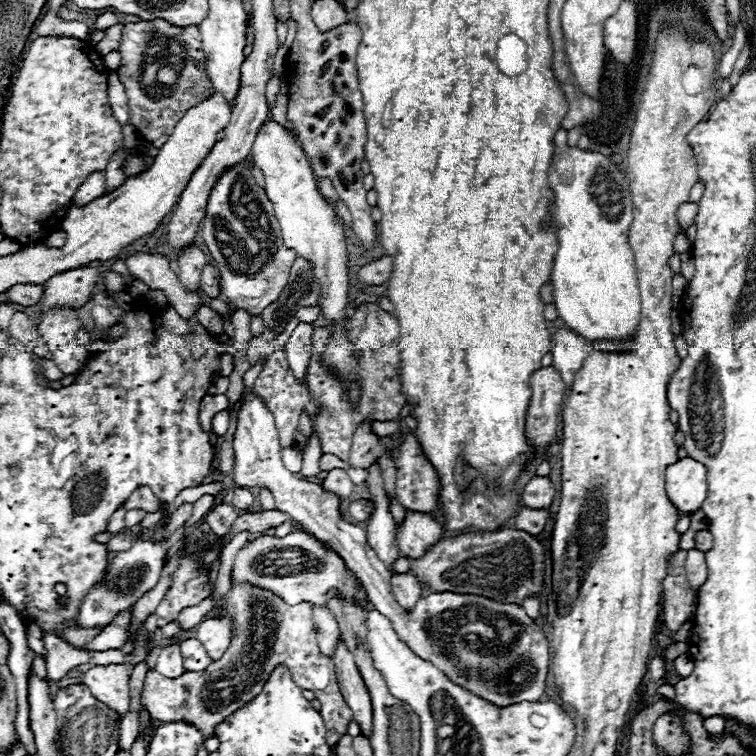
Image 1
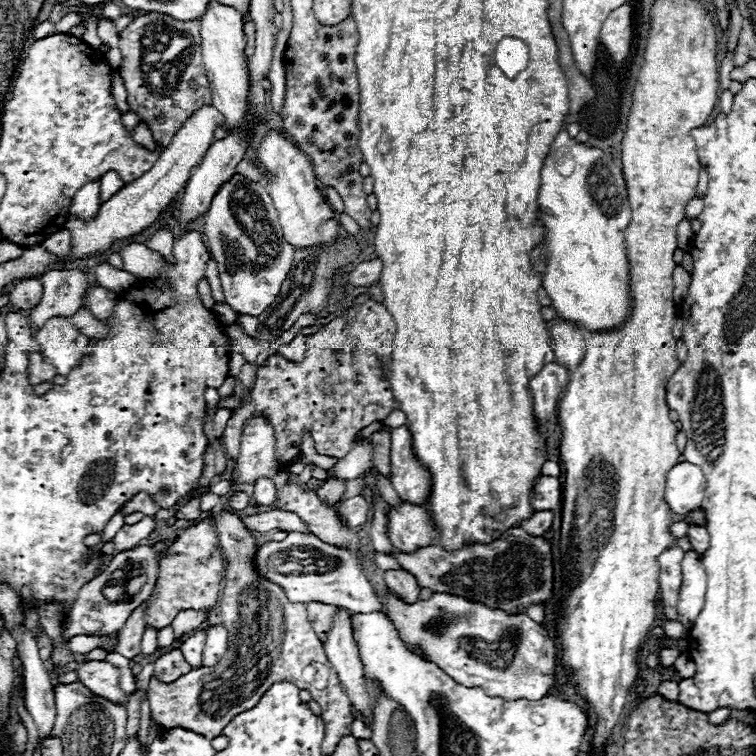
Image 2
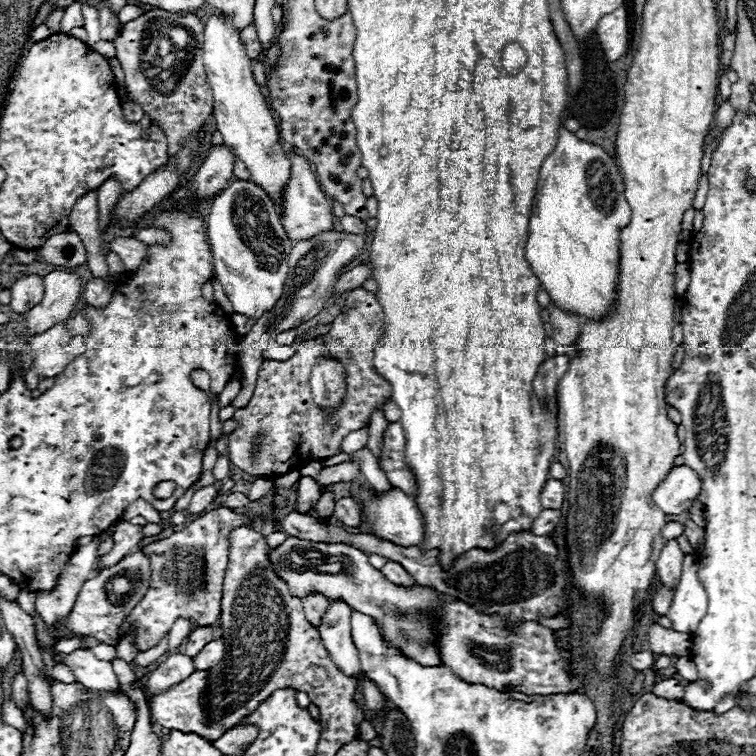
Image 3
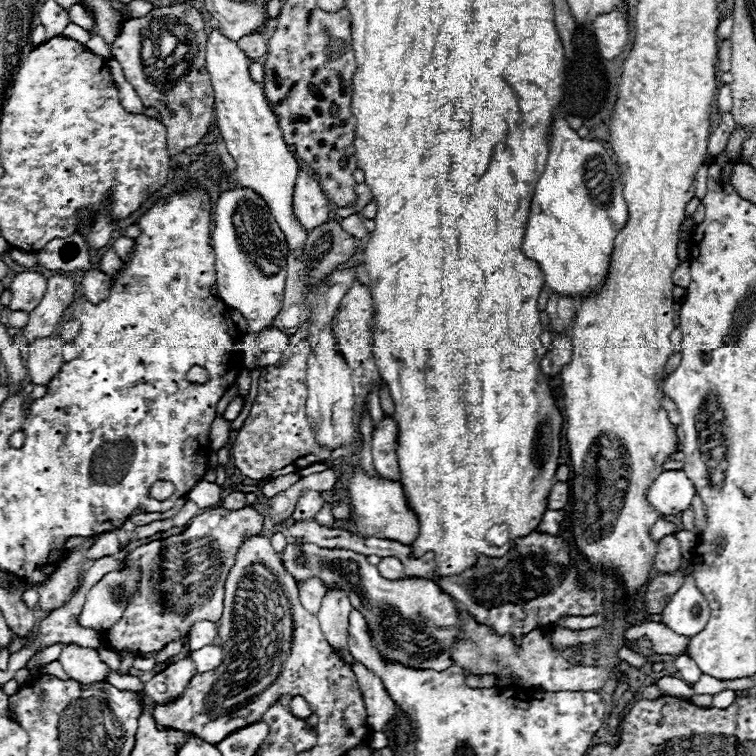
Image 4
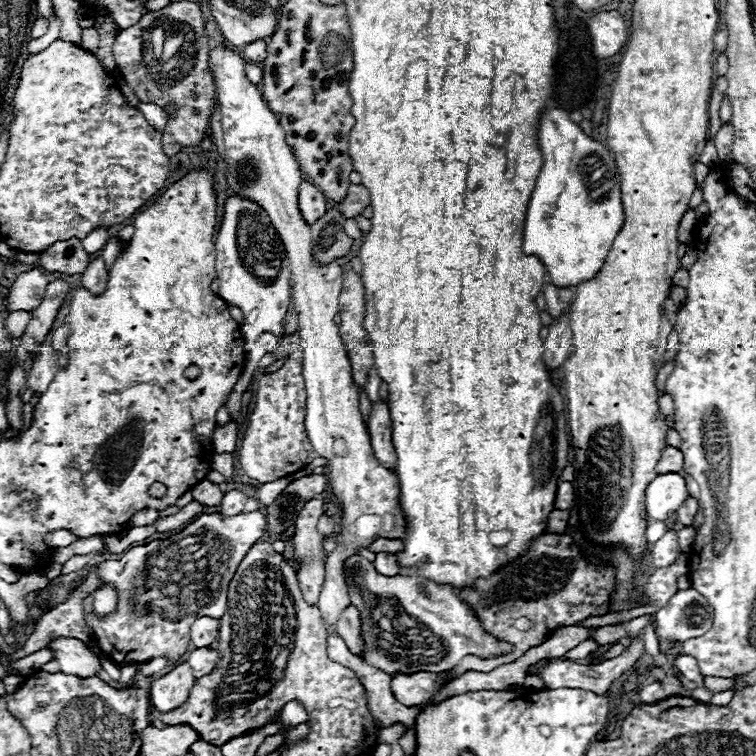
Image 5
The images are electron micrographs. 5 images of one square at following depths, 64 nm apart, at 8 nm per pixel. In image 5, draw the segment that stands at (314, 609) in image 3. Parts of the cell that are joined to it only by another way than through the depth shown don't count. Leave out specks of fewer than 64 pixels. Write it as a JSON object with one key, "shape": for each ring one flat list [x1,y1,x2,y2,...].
{"shape":[[312,498,304,504,304,508,296,516,296,534,292,540,294,558,302,566,298,572,302,596,306,596,306,602,314,606,318,604,322,592,324,562,326,562,326,552,320,546,320,534,316,530,322,506,324,502,320,498]]}

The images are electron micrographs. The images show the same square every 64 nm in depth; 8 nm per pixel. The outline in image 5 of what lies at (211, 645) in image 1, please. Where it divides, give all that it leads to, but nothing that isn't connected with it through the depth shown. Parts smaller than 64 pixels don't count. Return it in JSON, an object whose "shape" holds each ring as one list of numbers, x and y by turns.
{"shape":[[210,646,196,648,196,650,192,650,188,654,188,664,192,666,192,672,194,672,196,678,200,678,204,674,210,674,216,668,218,660,220,660,218,650,216,648,210,648]]}

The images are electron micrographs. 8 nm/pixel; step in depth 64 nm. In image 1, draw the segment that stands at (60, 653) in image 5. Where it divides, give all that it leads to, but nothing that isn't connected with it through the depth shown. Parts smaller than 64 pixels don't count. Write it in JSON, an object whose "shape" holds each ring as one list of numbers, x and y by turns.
{"shape":[[124,664,94,666,82,674,82,682,90,688,94,698,104,702,108,708,114,708,120,716,126,716,130,706,128,678,130,668]]}

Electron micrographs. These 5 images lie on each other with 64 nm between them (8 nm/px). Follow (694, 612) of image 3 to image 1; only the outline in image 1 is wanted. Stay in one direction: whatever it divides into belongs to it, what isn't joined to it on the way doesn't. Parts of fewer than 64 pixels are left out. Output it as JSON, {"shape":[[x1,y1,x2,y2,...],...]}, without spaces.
{"shape":[[690,550,686,558,686,570,688,570,688,584,690,588,698,590,706,578,708,578,708,568,706,568,706,554,700,550]]}

